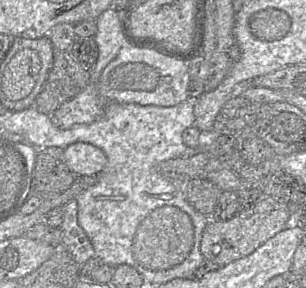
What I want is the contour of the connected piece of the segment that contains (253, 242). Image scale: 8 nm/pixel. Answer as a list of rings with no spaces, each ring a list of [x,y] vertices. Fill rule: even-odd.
[[[263,196],[252,207],[241,210],[227,221],[210,219],[202,233],[200,251],[206,260],[220,267],[225,266],[250,255],[278,232],[286,229],[290,214],[290,210],[281,200]]]

